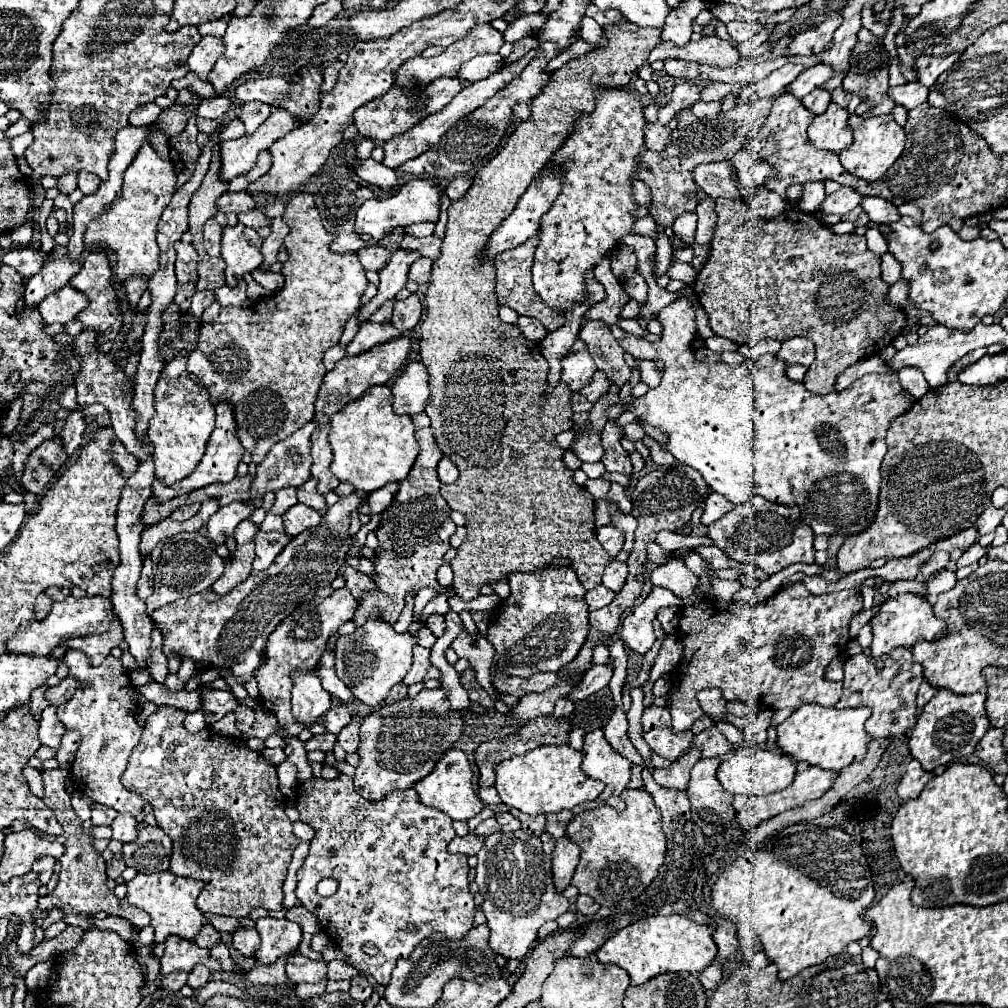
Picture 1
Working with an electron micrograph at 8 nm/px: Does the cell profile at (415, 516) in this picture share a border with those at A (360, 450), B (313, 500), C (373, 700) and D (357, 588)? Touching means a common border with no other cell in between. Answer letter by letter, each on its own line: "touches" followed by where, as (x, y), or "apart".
A: touches (416, 456)
B: apart
C: touches (383, 621)
D: touches (369, 589)

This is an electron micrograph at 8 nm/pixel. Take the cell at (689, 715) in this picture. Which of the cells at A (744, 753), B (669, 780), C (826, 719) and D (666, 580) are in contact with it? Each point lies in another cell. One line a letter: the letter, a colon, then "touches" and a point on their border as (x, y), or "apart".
A: apart
B: apart
C: touches (815, 703)
D: touches (691, 603)

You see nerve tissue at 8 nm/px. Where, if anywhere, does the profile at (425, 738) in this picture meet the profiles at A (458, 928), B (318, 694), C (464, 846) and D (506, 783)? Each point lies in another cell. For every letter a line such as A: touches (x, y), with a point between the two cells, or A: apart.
A: touches (375, 799)
B: apart
C: apart
D: apart

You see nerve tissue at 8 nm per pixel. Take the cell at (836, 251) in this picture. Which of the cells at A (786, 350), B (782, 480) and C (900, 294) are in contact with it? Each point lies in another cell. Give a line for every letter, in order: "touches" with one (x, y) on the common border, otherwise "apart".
A: touches (810, 341)
B: touches (814, 392)
C: touches (891, 301)

